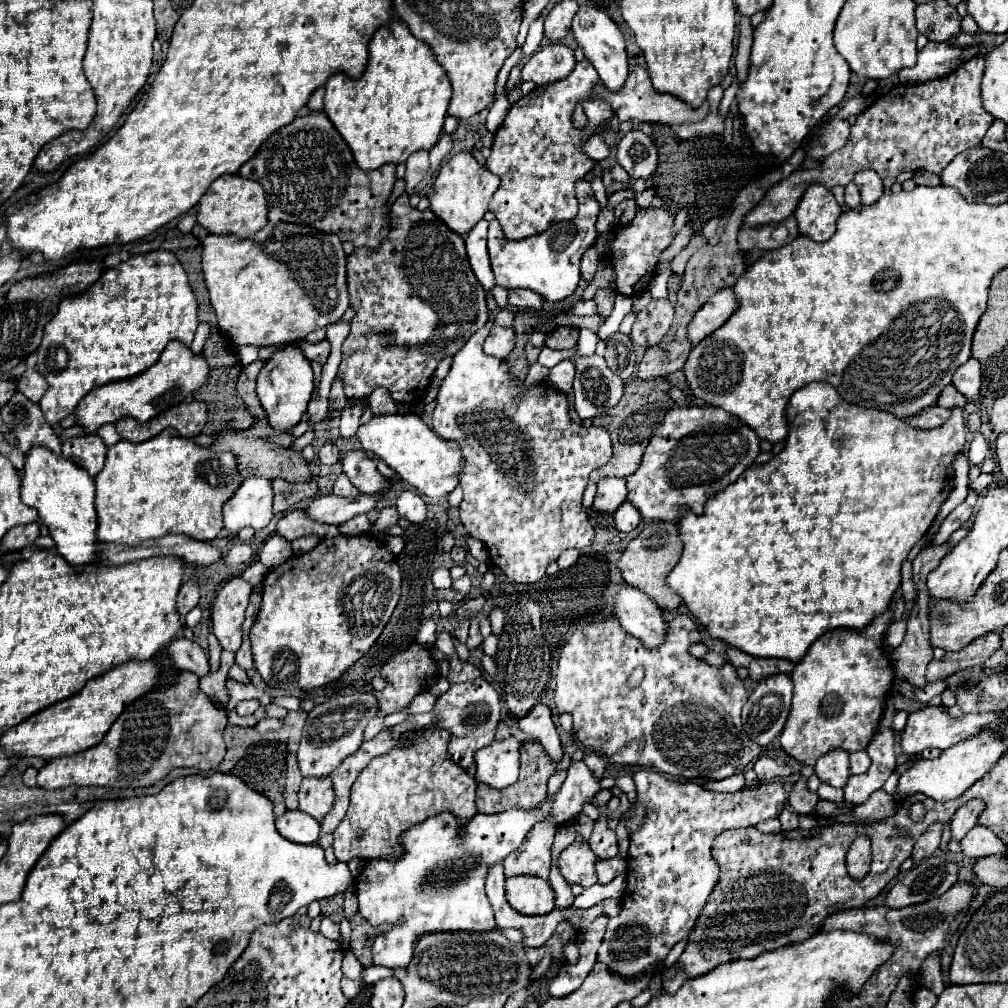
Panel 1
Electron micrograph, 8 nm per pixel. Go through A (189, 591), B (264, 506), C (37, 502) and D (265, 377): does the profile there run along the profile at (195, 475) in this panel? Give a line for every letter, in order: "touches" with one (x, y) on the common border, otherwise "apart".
A: apart
B: touches (227, 501)
C: touches (96, 510)
D: apart

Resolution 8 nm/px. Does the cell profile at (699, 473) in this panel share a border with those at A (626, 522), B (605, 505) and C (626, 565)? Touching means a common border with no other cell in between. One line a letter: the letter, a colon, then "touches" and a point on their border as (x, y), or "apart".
A: touches (636, 508)
B: touches (627, 489)
C: touches (664, 521)

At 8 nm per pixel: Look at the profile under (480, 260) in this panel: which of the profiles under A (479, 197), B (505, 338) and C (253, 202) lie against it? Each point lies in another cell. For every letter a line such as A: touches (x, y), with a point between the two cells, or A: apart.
A: touches (472, 227)
B: apart
C: apart

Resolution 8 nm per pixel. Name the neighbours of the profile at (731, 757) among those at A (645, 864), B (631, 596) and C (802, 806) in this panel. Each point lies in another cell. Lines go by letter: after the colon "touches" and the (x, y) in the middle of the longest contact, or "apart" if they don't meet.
A: touches (661, 772)
B: touches (636, 637)
C: apart

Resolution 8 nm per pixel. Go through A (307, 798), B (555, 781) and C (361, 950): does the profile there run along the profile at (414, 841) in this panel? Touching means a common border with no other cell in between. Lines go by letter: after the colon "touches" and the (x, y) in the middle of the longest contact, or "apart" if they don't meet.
A: apart
B: touches (561, 782)
C: touches (367, 920)

